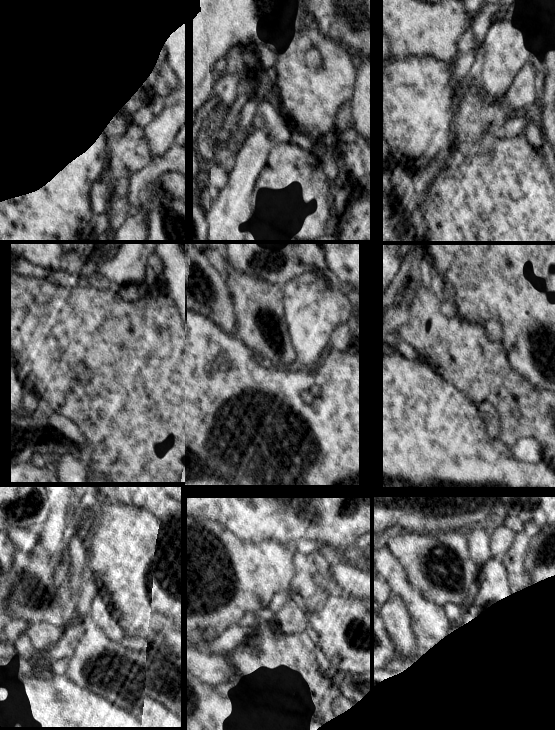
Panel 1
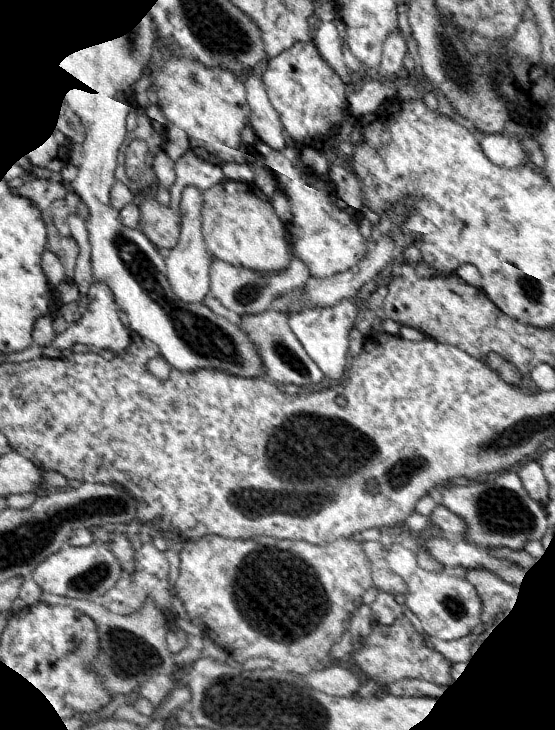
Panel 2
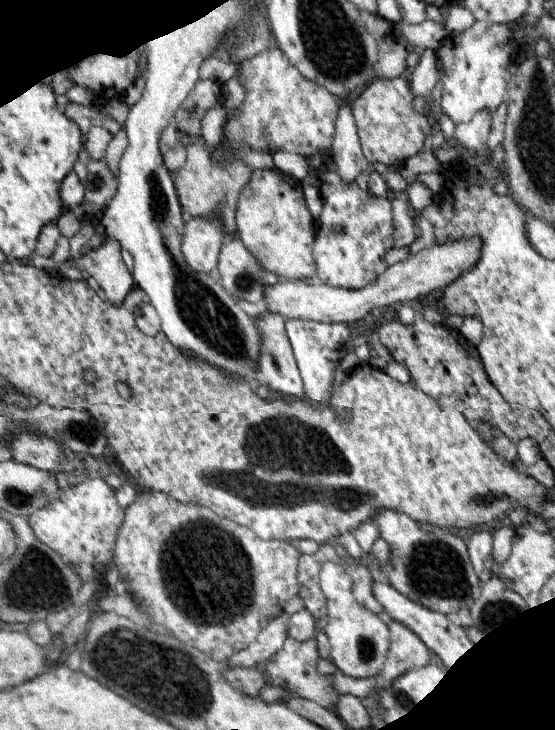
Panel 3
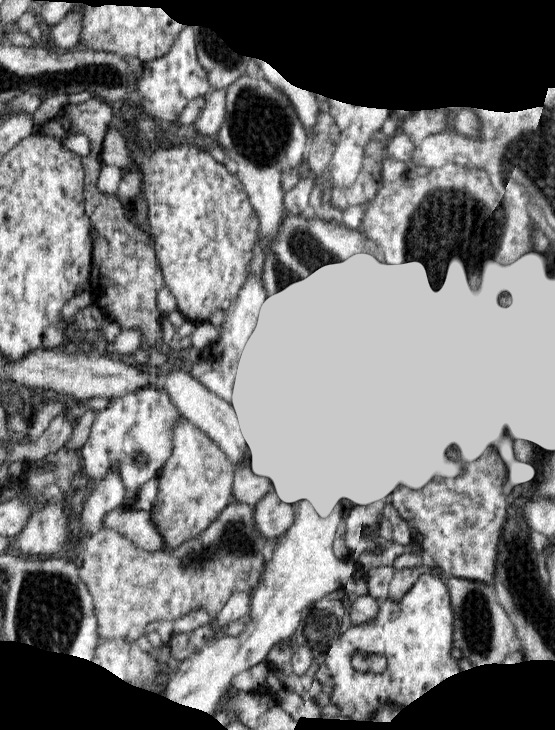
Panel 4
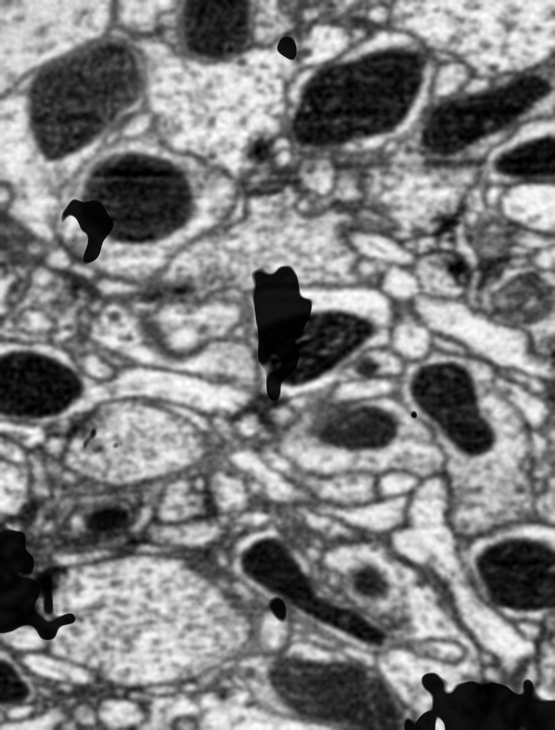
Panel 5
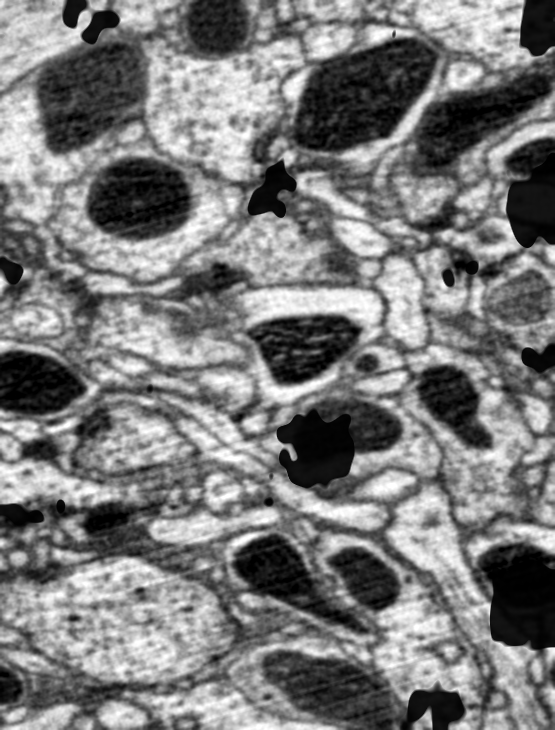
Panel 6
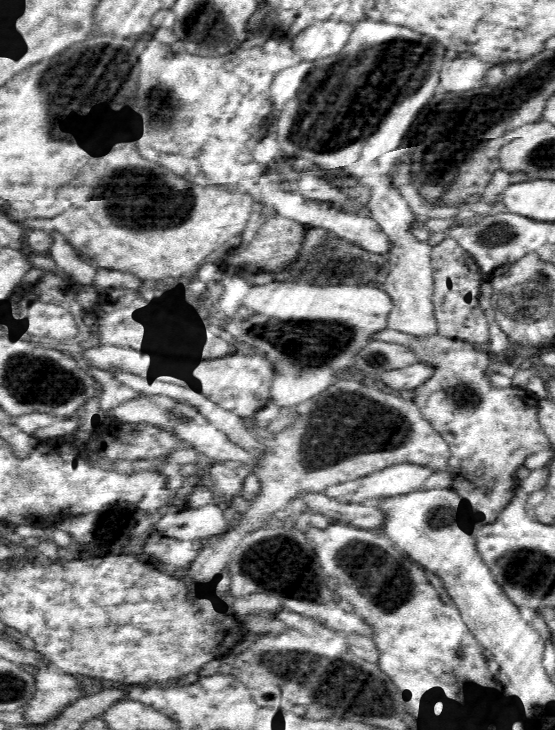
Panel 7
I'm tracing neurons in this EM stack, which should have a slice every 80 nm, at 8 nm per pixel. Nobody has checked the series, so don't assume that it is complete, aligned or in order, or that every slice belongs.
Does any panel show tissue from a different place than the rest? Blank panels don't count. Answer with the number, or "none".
none

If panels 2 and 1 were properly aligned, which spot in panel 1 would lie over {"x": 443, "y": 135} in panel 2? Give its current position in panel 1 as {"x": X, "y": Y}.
{"x": 533, "y": 198}

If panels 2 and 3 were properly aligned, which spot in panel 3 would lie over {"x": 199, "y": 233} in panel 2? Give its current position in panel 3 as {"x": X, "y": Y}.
{"x": 229, "y": 206}

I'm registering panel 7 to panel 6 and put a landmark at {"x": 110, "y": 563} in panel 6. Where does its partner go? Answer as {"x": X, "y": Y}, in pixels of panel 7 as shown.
{"x": 119, "y": 562}

